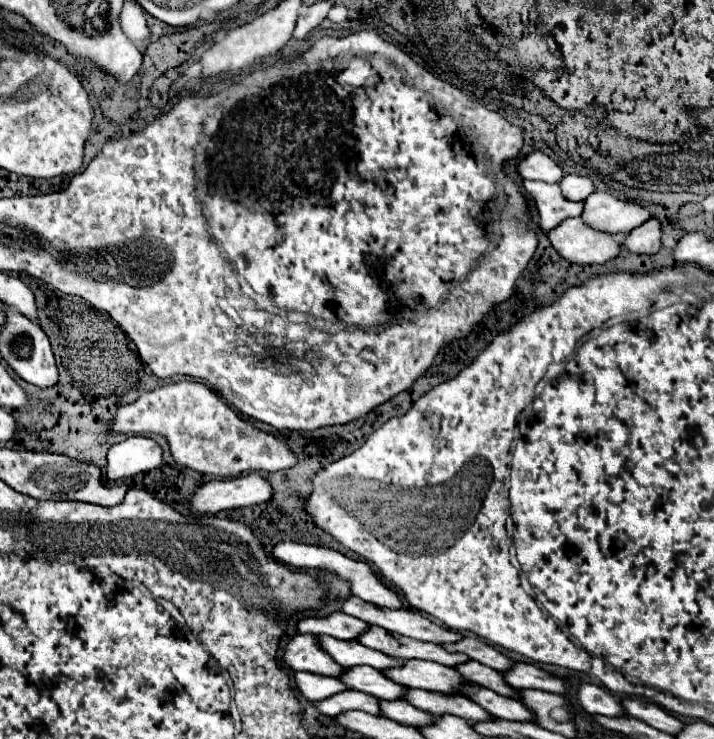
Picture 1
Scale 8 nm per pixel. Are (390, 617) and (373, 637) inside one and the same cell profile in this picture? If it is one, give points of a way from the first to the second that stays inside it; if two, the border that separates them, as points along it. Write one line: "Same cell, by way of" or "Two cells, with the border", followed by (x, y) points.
Two cells, with the border (369, 625), (376, 625), (384, 628), (384, 630), (388, 630), (388, 632), (409, 636), (417, 641), (433, 642), (434, 644), (441, 645)

